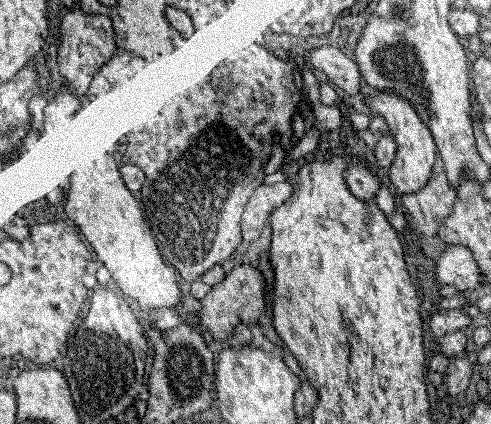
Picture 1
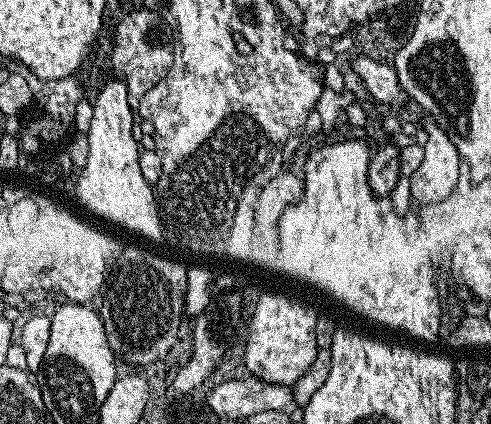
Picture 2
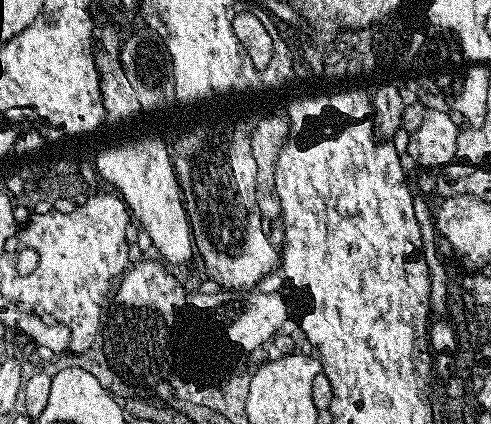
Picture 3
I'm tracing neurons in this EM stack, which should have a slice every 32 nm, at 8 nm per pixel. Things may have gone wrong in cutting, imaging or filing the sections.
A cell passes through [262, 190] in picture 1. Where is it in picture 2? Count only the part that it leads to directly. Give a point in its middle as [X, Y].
[276, 195]

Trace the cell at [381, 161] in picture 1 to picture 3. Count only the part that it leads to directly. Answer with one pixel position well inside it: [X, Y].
[413, 116]

